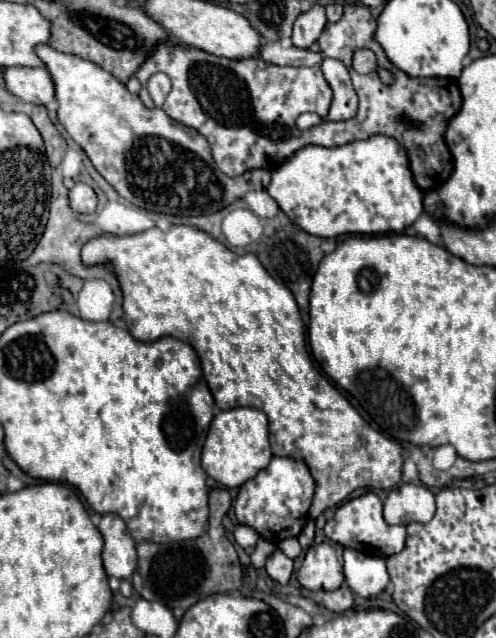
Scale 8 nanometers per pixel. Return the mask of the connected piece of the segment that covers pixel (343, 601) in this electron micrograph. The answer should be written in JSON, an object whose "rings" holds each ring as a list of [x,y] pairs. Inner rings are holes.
{"rings":[[[338,588],[338,590],[332,590],[332,592],[326,592],[324,594],[324,606],[332,612],[346,612],[352,608],[354,604],[354,596],[348,588]]]}

